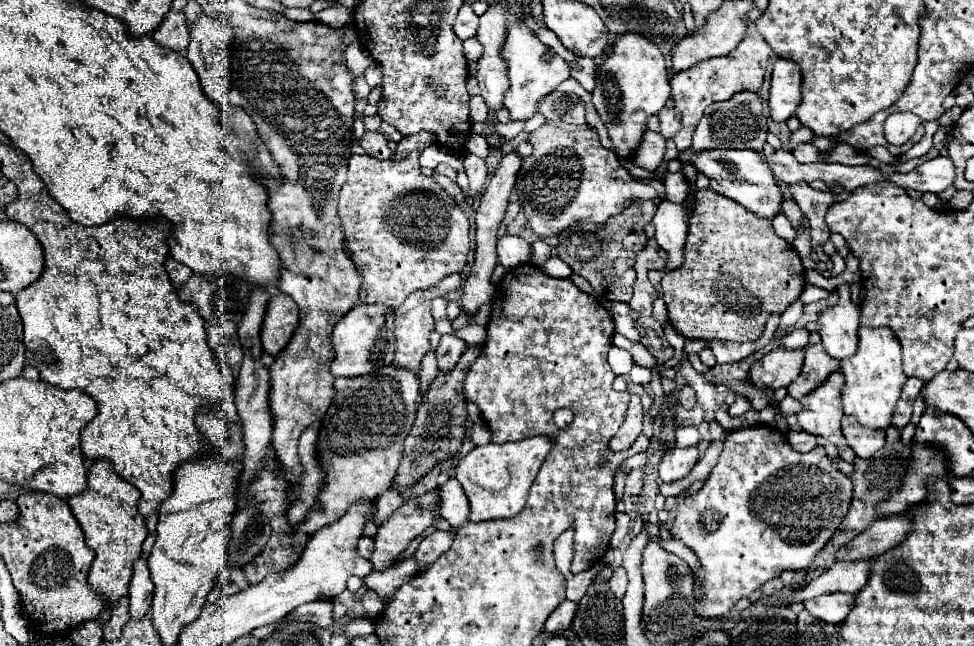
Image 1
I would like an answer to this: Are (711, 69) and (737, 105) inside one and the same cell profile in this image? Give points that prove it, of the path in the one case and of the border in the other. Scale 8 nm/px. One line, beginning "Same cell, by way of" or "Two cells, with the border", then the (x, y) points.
Two cells, with the border (691, 147), (694, 132), (708, 106), (728, 101), (732, 96), (740, 92), (758, 93)

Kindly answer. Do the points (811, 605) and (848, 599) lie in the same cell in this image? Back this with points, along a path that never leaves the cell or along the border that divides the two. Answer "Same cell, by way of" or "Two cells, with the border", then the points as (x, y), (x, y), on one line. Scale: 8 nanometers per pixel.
Same cell, by way of (815, 610), (831, 601)

